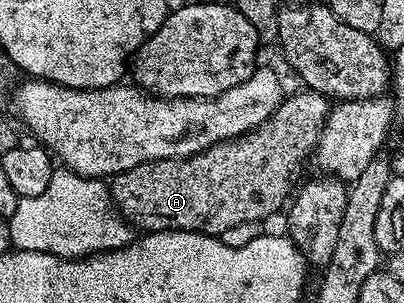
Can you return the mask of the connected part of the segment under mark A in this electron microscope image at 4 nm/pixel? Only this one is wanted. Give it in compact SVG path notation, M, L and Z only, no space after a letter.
M299 89L266 123L240 139L218 143L188 159L142 163L122 171L110 180L111 199L132 228L140 227L143 233L200 231L221 237L233 225L262 224L292 198L303 166L319 146L328 110L328 96Z

